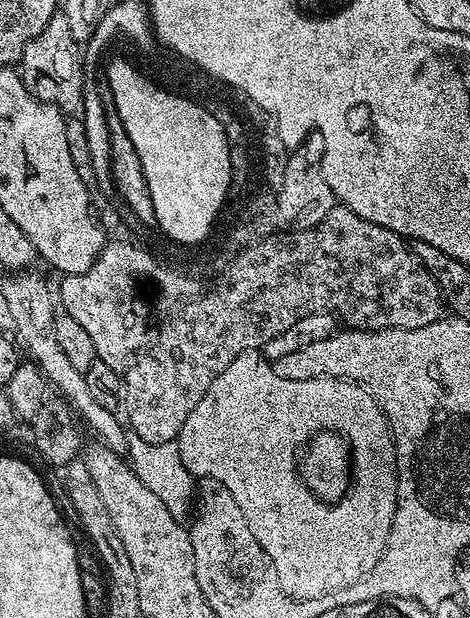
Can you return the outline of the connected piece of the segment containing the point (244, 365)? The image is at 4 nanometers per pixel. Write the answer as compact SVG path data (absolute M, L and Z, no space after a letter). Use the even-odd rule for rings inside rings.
M258 351L246 352L237 358L233 358L233 362L229 362L229 366L225 366L225 370L221 370L221 374L217 374L217 378L213 378L209 390L205 390L205 398L201 398L201 402L197 402L197 406L193 406L193 410L189 410L189 418L185 418L185 422L181 426L177 443L181 454L181 462L185 462L185 470L189 470L191 475L196 478L221 482L221 486L225 486L225 490L229 490L229 494L233 494L237 506L241 506L244 524L249 526L249 530L253 530L253 538L257 538L261 550L267 555L279 589L286 596L292 596L293 599L321 598L325 594L350 589L359 579L367 579L368 574L375 571L381 554L385 550L389 530L393 526L393 518L395 517L397 486L399 485L399 472L395 468L395 439L391 437L391 427L387 424L387 416L379 408L374 395L363 385L334 376L308 375L306 378L286 380L285 377L278 376L278 374L283 375L277 371L276 365L272 361L266 360ZM324 430L330 430L345 438L349 445L349 455L351 457L349 487L343 494L347 496L341 497L336 504L326 504L325 501L318 500L311 493L314 491L305 483L301 472L299 476L298 470L295 469L295 460L297 464L297 457L300 455L301 449L308 441Z

